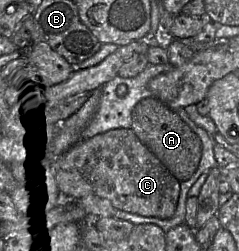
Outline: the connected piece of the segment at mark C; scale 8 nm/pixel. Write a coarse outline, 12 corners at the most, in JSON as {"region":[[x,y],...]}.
{"region":[[131,129],[58,159],[63,202],[173,217],[180,182]]}

